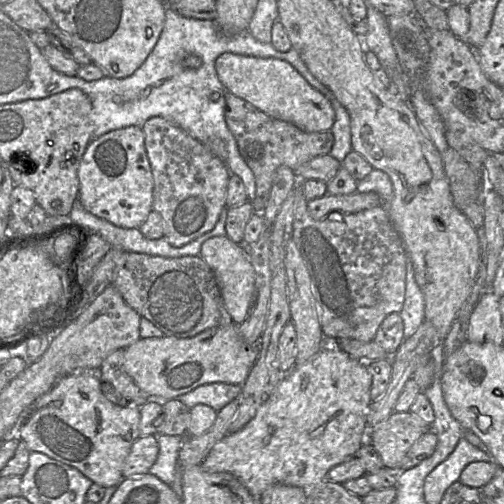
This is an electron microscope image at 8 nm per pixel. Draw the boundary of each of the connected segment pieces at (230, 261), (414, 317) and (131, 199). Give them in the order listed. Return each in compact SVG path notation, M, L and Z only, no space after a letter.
M223 235L204 241L200 257L214 273L223 303L233 323L240 324L248 313L254 293L254 270L248 254L239 244Z
M407 257L405 276L405 296L403 307L399 312L403 321L404 339L413 335L425 320L425 300L422 291L416 283L411 261Z
M129 126L93 138L78 168L78 200L94 216L122 228L138 228L152 209L153 176L141 127Z

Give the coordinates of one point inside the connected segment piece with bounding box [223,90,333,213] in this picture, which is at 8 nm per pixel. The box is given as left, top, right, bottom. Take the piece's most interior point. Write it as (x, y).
(265, 143)

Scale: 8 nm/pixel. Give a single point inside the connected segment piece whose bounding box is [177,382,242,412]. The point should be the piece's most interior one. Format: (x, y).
(218, 394)

